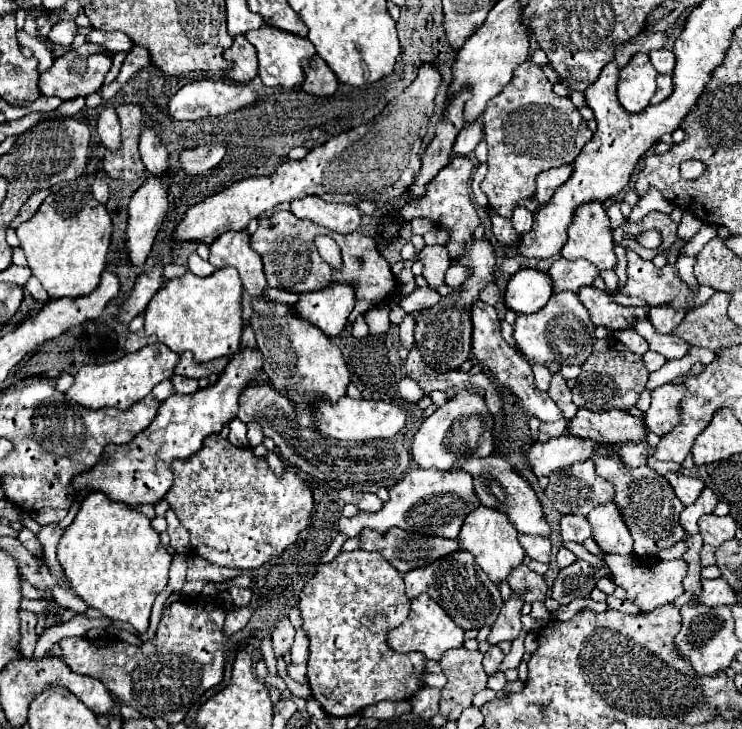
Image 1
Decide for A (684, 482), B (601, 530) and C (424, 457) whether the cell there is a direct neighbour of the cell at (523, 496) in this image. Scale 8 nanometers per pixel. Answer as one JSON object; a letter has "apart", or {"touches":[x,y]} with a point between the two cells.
{"A":"apart","B":"apart","C":{"touches":[472,458]}}

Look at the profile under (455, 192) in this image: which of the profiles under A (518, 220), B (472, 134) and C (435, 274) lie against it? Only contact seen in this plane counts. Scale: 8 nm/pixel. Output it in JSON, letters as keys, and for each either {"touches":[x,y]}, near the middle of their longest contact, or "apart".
{"A":"apart","B":{"touches":[459,156]},"C":{"touches":[448,254]}}

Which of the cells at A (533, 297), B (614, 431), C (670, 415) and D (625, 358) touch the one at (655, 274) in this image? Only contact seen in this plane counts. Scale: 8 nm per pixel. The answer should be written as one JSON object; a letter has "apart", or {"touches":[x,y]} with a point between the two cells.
{"A":"apart","B":"apart","C":"apart","D":"apart"}

